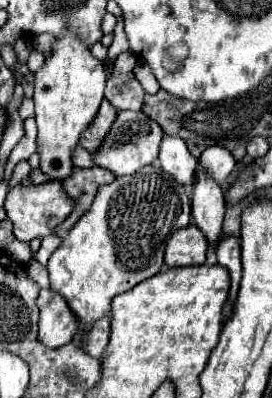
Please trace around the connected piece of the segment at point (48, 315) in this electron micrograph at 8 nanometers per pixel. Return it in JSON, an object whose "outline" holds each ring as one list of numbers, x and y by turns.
{"outline":[[44,288,38,296,40,308,40,330,38,338,42,344,50,348,64,346,78,332,78,320,74,320,74,312,66,308,66,300,58,296,58,292,50,292]]}

